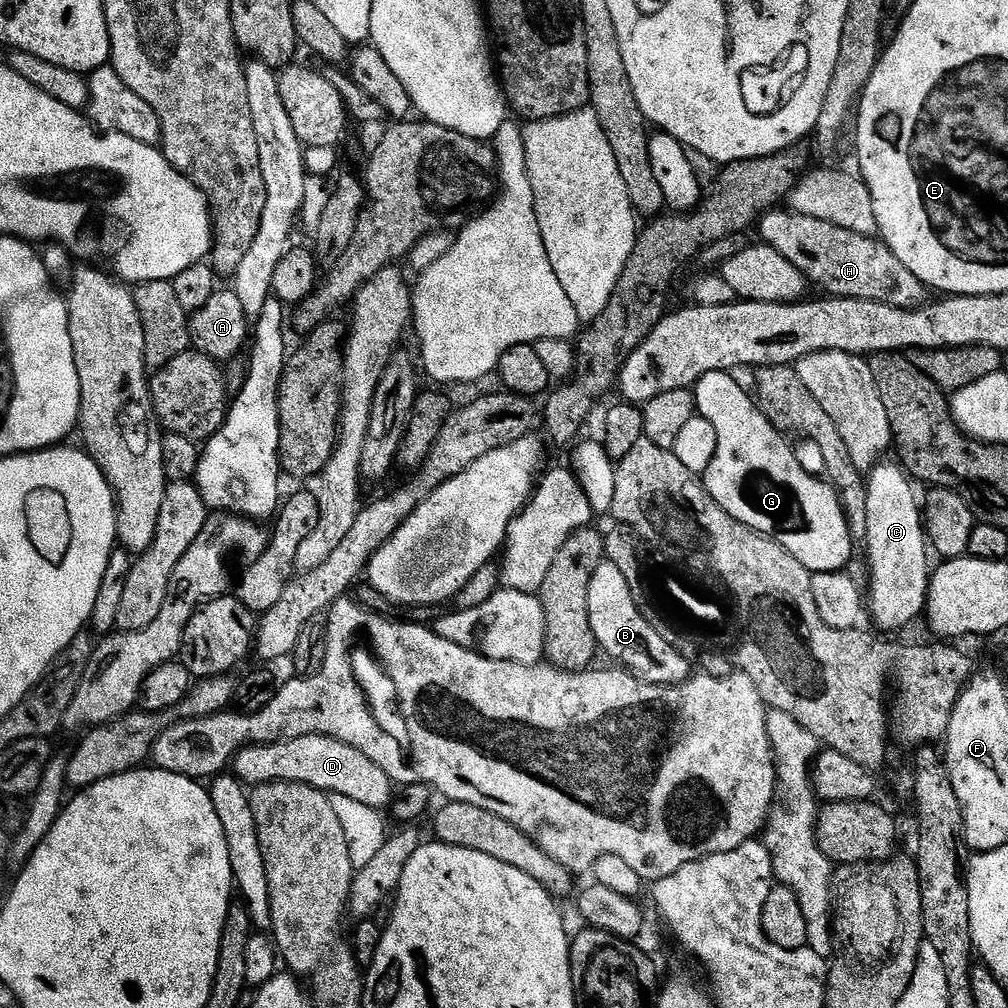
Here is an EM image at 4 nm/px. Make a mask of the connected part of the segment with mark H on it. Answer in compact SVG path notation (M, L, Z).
M780 206L769 210L759 217L759 239L770 245L786 262L794 262L813 285L821 284L825 293L833 297L854 298L882 302L892 308L919 308L925 303L926 289L924 283L884 245L876 236L854 234L854 230L842 230L822 218L806 218L787 207Z

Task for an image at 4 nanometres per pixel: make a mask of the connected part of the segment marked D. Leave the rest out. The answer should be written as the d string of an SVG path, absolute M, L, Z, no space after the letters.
M303 736L273 744L251 744L237 754L234 774L245 786L294 782L362 802L362 806L377 810L387 809L394 799L394 782L378 762L370 762L362 750L354 750L354 746L346 746L346 742L338 742L338 738L329 736Z

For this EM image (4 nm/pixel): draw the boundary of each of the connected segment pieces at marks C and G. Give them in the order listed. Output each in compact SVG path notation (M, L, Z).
M881 462L867 473L866 483L866 547L868 547L868 576L872 581L866 588L866 608L872 611L872 620L881 633L892 632L895 628L904 628L916 615L925 611L928 602L928 582L930 579L930 564L928 556L930 548L924 531L922 504L916 500L913 481L899 463L887 464Z
M709 374L702 377L694 386L696 412L712 422L714 424L714 429L720 433L720 446L714 451L710 469L710 477L712 476L712 484L710 480L710 494L714 498L714 502L718 502L722 506L722 510L726 510L730 514L730 518L742 520L746 526L759 528L763 536L775 538L777 542L784 545L786 551L790 554L794 554L794 558L798 558L798 562L802 562L802 566L806 566L809 572L838 572L847 569L849 567L847 565L848 559L852 556L854 541L848 529L848 523L844 517L844 507L840 504L840 498L836 494L836 489L828 483L827 479L821 478L819 475L817 475L818 477L811 476L811 474L800 465L800 460L796 457L795 450L784 441L787 440L785 433L778 431L778 429L768 421L759 403L757 403L751 395L748 397L747 394L744 393L743 386L736 384L734 377L735 375L732 374Z

